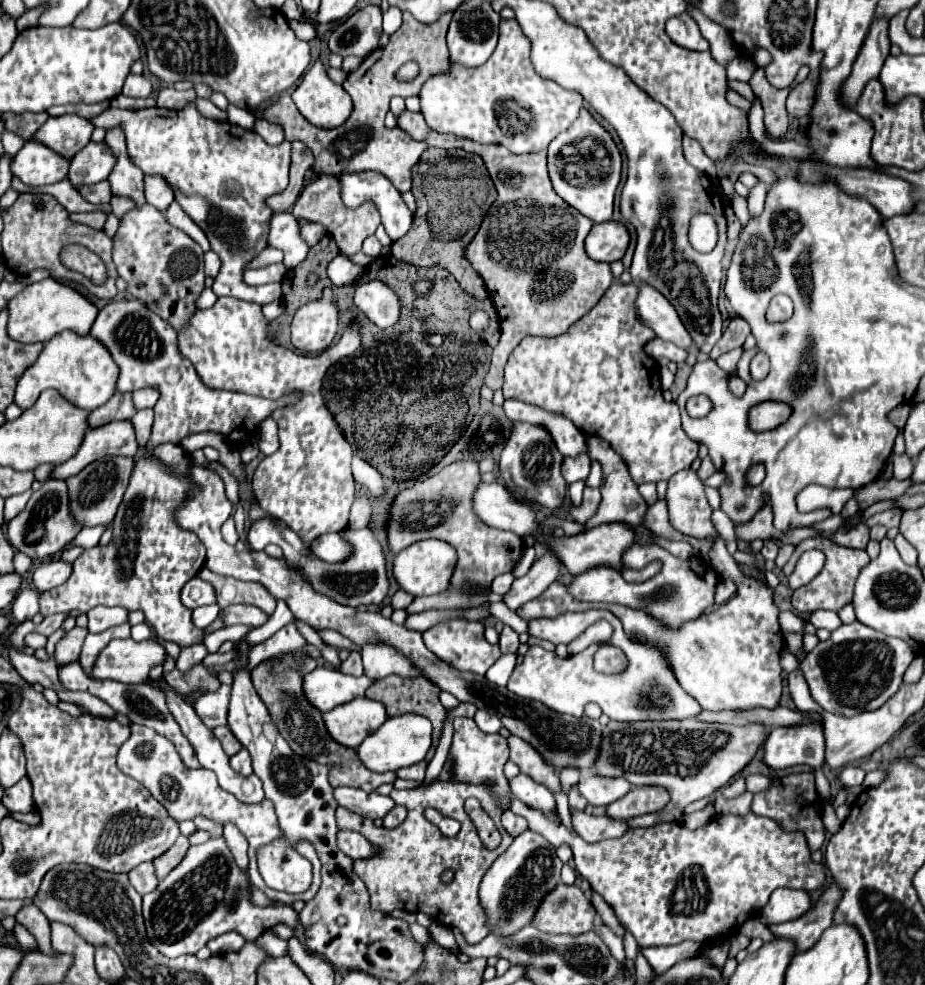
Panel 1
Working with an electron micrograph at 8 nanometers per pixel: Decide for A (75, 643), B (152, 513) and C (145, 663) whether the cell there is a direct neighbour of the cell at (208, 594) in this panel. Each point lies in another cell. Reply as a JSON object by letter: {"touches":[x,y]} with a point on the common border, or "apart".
{"A":"apart","B":{"touches":[182,590]},"C":"apart"}

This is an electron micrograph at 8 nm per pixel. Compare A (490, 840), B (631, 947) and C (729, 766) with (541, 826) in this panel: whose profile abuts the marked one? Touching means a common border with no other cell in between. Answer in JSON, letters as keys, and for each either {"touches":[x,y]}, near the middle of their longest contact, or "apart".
{"A":"apart","B":{"touches":[633,937]},"C":{"touches":[655,825]}}

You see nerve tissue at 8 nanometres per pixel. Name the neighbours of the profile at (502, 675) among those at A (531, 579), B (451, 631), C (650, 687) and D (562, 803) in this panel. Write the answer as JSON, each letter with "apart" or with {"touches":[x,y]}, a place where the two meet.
{"A":"apart","B":{"touches":[492,665]},"C":{"touches":[510,676]},"D":"apart"}

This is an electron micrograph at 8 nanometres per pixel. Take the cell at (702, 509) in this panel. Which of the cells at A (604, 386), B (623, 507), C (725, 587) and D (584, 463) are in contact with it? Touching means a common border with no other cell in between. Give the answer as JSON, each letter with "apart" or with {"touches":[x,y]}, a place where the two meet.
{"A":{"touches":[676,473]},"B":"apart","C":"apart","D":"apart"}

